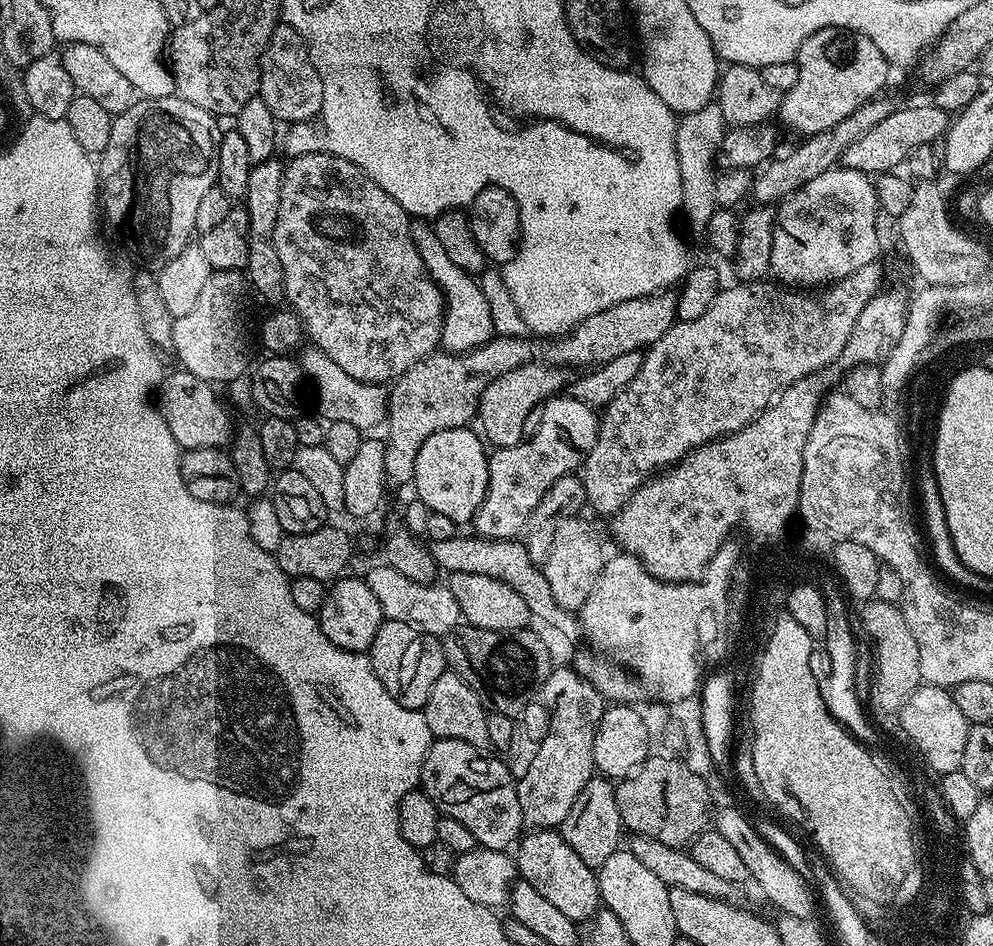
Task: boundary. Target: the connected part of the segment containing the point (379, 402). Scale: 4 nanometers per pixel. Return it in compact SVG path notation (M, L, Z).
M315 346L305 347L299 353L298 363L304 370L304 375L316 387L316 404L320 407L319 415L328 422L351 422L352 425L358 426L361 430L369 430L375 424L383 425L386 420L388 411L388 394L389 389L383 384L367 384L358 378L350 378L342 370L342 366L336 365L330 358L326 358L326 354L322 354L320 349Z

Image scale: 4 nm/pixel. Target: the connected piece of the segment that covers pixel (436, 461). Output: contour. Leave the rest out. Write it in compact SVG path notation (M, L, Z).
M471 427L442 430L438 434L430 434L418 450L416 478L414 481L415 495L431 512L446 514L458 526L471 521L477 510L482 506L484 495L488 489L488 457L484 452L486 444Z

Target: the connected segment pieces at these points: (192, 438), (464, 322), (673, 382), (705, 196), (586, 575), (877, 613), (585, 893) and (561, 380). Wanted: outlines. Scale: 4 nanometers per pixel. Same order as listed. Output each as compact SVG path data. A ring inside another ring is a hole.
M183 370L169 371L161 379L158 389L158 407L170 434L180 443L181 449L224 448L233 439L234 423L228 417L222 401L216 397L217 390L211 383Z
M419 218L413 219L409 223L411 241L414 242L415 248L418 250L419 257L422 258L423 264L427 268L433 281L440 287L440 292L444 296L444 320L440 332L441 347L448 352L454 354L470 352L472 349L480 348L488 340L495 335L494 316L492 314L492 306L485 294L480 288L477 280L471 273L468 273L460 266L455 265L449 257L446 250L443 249L442 242L439 241L435 227L426 220Z
M873 262L862 266L862 270L854 270L854 274L827 285L823 290L793 290L788 286L777 286L775 283L772 283L773 285L768 284L769 282L736 282L733 283L733 288L721 287L720 292L714 298L714 302L710 302L706 314L701 314L693 320L681 320L673 324L670 330L666 330L666 334L662 334L662 338L658 338L658 342L654 342L652 347L644 352L644 361L638 370L638 374L634 374L634 382L630 382L630 386L626 386L626 390L622 390L622 394L615 396L603 409L600 416L598 438L591 450L588 451L588 455L585 456L582 465L584 495L590 508L592 504L593 510L598 515L608 516L607 518L615 517L616 513L624 507L625 502L644 484L645 480L683 460L695 448L701 448L703 444L708 444L711 440L718 440L722 436L728 436L732 432L742 430L798 378L808 376L812 372L818 372L821 368L827 368L835 362L838 354L842 354L842 346L846 346L846 342L850 338L850 330L854 330L854 322L858 322L858 314L862 314L862 306L866 306L866 302L870 302L870 298L874 298L882 290L882 285L885 283L885 281L883 282L884 272L878 264Z
M713 102L702 106L702 110L683 113L676 126L676 149L678 150L678 168L682 177L682 198L680 199L681 217L696 234L703 233L709 224L712 214L717 210L715 197L715 162L718 146L722 146L722 138L726 125L722 118L719 104Z
M574 515L560 523L554 534L554 546L550 546L550 554L546 554L542 565L544 577L546 582L550 582L550 590L554 592L558 606L569 610L579 610L586 598L590 598L606 559L606 551L600 545L595 530L580 519L579 515Z
M873 598L861 603L859 608L860 624L865 634L872 639L872 648L876 651L876 673L872 676L872 689L866 700L868 704L872 703L878 715L895 717L910 694L914 694L914 690L922 683L918 666L918 642L914 642L914 634L910 634L910 626L906 626L906 618L899 604Z
M528 830L521 835L514 848L519 879L530 882L542 898L546 898L566 918L577 922L591 921L601 907L596 872L566 846L564 837L556 830Z
M529 362L507 371L494 382L490 382L490 385L486 386L486 390L482 392L477 421L483 430L481 433L489 445L496 448L512 448L514 445L520 444L526 434L528 416L531 413L533 415L544 401L561 393L569 385L570 375L568 376L567 369L544 362L536 363Z

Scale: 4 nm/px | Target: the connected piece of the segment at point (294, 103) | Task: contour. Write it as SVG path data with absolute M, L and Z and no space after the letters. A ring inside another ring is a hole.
M280 22L269 36L269 42L259 62L260 83L258 98L270 106L277 121L288 120L289 125L311 121L319 117L322 98L322 78L310 62L306 42L290 25Z

